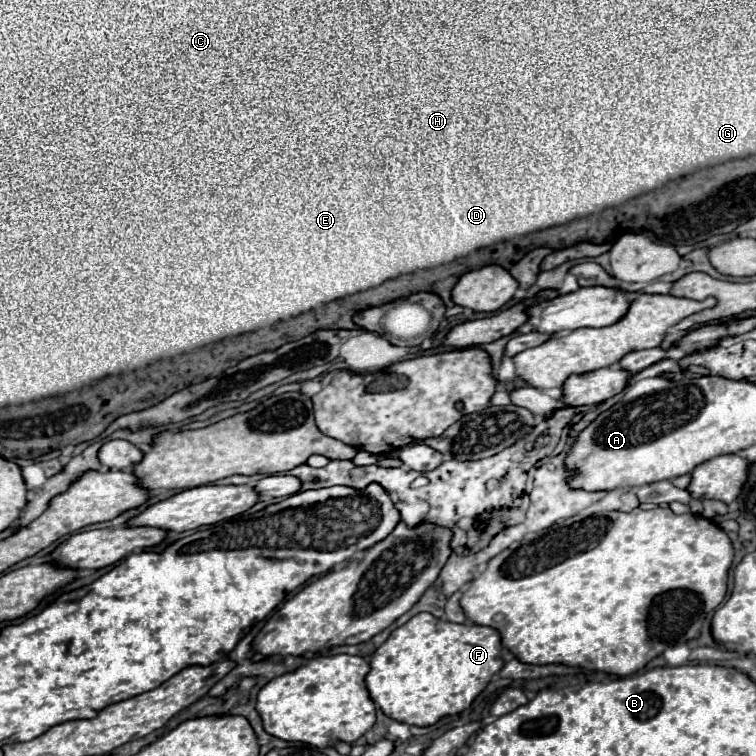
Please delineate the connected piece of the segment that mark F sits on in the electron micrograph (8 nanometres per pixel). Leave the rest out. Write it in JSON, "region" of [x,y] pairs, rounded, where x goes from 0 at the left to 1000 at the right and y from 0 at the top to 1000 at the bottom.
{"region":[[[552,811],[536,827],[525,829],[515,845],[491,869],[491,888],[485,893],[485,911],[504,940],[530,956],[565,962],[589,946],[604,946],[623,933],[623,927],[642,911],[647,898],[665,882],[663,843],[652,829],[607,827],[573,816],[570,811]]]}

